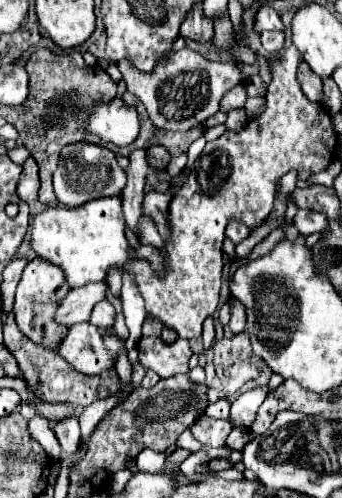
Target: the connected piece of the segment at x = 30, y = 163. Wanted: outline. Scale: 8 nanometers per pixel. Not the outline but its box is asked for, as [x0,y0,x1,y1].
[17,158,39,202]

